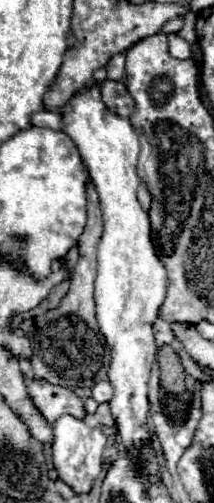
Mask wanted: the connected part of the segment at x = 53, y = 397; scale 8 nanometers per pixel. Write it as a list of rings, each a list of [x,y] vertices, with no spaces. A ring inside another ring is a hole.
[[[26,379],[26,387],[28,387],[28,393],[30,393],[34,405],[40,409],[40,413],[50,423],[54,423],[64,413],[74,415],[78,419],[86,417],[84,401],[80,397],[76,397],[72,389],[52,385],[44,379],[36,379],[36,381]]]

